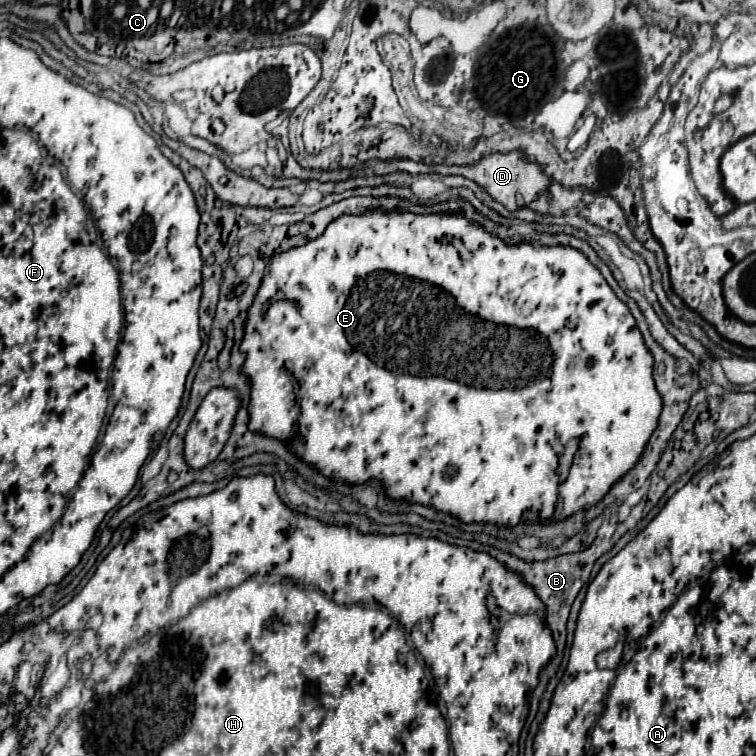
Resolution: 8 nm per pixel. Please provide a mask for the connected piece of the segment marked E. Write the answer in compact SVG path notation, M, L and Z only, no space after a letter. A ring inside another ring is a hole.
M373 210L363 216L337 218L327 226L323 236L305 246L275 254L269 268L271 272L263 278L255 302L249 308L245 338L241 342L241 352L247 354L243 372L251 378L251 430L263 430L263 434L283 440L293 450L297 448L295 454L311 462L325 476L341 478L343 482L377 478L385 484L391 498L409 498L411 502L449 512L463 522L495 522L505 526L517 526L521 522L547 524L597 504L635 466L635 458L639 458L647 438L651 438L651 430L655 430L663 400L651 378L651 354L643 346L629 308L615 296L585 254L575 248L507 246L481 226L467 222L461 214L417 216L411 212ZM571 438L579 438L579 448L571 460L567 480L559 484L559 456Z

